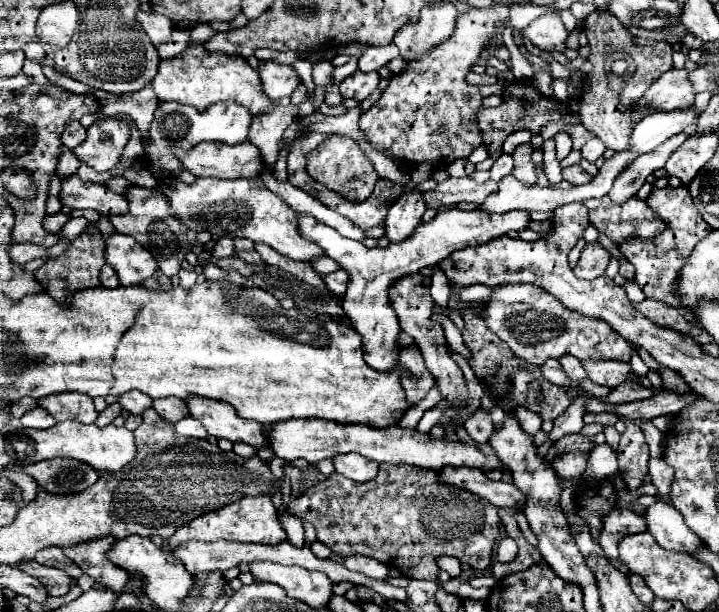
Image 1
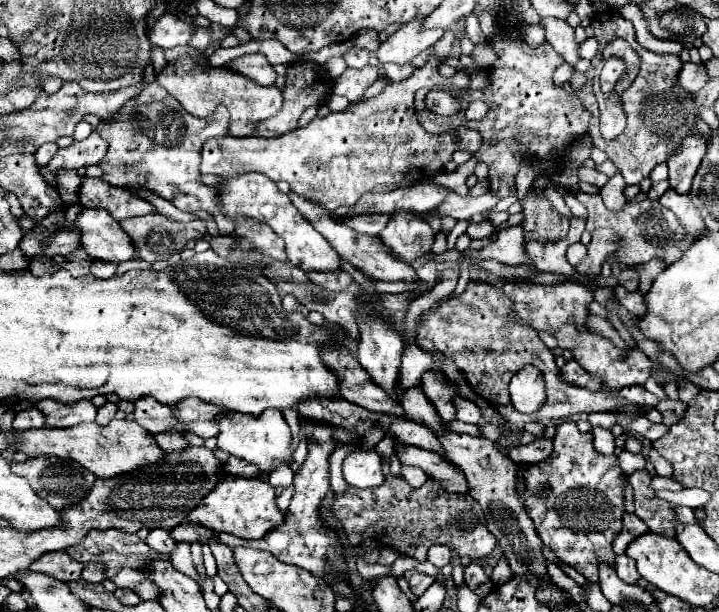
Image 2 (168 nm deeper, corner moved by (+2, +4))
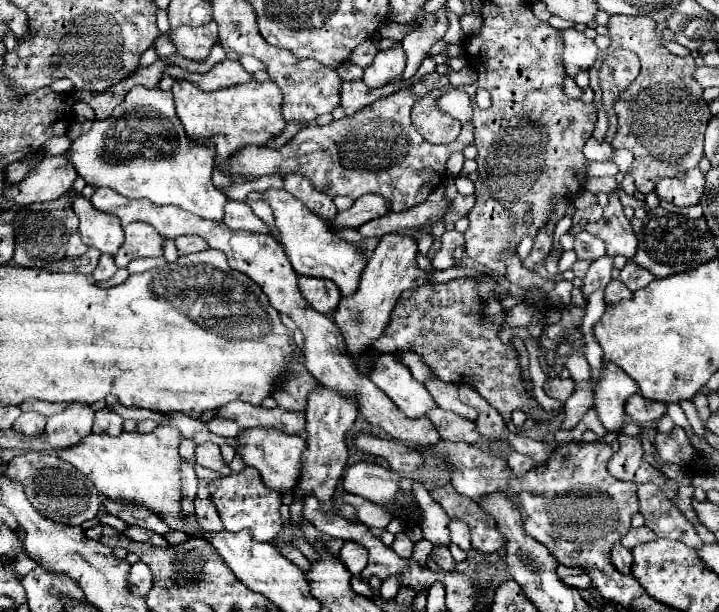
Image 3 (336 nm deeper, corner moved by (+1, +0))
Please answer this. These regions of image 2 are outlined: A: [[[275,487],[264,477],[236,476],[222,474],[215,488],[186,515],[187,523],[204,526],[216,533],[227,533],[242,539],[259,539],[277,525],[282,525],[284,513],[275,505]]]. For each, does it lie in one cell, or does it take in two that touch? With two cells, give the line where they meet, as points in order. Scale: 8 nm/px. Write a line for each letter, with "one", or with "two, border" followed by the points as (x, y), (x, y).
A: one

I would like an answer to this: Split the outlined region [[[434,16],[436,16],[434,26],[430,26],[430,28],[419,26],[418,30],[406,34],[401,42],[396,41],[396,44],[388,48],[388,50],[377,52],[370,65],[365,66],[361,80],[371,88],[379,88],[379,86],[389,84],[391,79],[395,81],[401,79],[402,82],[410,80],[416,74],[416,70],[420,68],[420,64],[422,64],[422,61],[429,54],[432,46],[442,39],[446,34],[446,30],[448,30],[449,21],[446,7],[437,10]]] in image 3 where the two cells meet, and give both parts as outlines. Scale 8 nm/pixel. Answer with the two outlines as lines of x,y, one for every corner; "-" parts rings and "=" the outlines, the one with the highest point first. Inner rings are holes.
446,7
437,10
434,16
436,16
434,26
430,26
430,28
419,26
418,30
406,34
401,41
402,49
407,56
406,67
400,77
402,82
410,80
416,74
416,70
420,68
420,64
429,54
432,46
442,39
448,30
449,21
=
396,41
396,44
388,50
380,50
376,53
370,65
365,66
361,80
371,88
389,84
391,79
398,81
406,63
407,56
402,49
402,43

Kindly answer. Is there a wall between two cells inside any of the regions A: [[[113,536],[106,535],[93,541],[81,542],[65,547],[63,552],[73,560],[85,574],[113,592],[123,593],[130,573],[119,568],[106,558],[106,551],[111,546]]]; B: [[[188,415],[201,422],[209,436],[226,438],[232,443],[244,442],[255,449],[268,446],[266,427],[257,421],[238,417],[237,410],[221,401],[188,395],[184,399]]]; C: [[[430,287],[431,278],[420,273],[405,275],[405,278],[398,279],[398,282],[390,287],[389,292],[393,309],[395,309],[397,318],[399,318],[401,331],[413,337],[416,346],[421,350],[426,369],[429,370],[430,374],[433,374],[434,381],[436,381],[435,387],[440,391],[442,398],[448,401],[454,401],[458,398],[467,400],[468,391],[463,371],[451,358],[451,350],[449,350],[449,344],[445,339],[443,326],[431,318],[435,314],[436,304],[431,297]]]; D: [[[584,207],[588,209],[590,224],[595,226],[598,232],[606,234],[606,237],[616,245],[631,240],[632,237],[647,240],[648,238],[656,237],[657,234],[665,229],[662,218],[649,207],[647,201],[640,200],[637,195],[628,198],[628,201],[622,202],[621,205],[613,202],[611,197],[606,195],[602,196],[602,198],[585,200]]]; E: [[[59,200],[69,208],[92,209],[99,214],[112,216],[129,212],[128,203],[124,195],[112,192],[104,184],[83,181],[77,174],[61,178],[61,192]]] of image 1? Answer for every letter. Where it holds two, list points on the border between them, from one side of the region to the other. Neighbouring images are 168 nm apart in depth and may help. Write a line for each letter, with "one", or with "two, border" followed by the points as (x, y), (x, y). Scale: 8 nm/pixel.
A: one
B: one
C: one
D: one
E: one

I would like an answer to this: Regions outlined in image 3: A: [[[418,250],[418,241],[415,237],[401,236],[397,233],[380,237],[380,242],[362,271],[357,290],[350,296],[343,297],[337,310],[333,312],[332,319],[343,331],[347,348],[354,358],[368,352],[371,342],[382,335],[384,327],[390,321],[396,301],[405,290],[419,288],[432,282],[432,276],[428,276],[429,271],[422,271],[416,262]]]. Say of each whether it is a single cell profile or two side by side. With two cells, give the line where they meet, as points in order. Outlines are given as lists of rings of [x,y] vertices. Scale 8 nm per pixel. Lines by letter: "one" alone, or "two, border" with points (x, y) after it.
A: one

